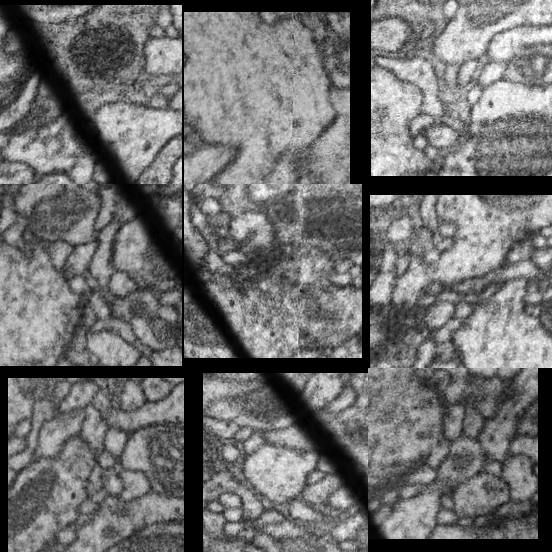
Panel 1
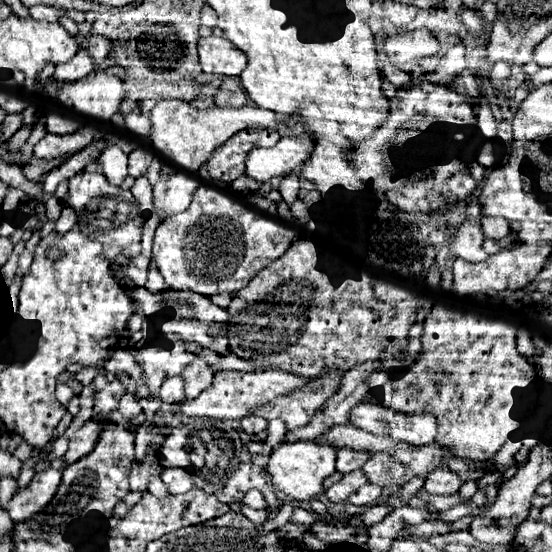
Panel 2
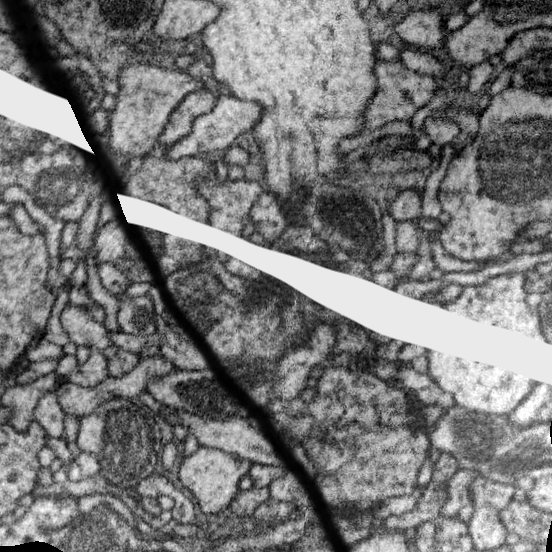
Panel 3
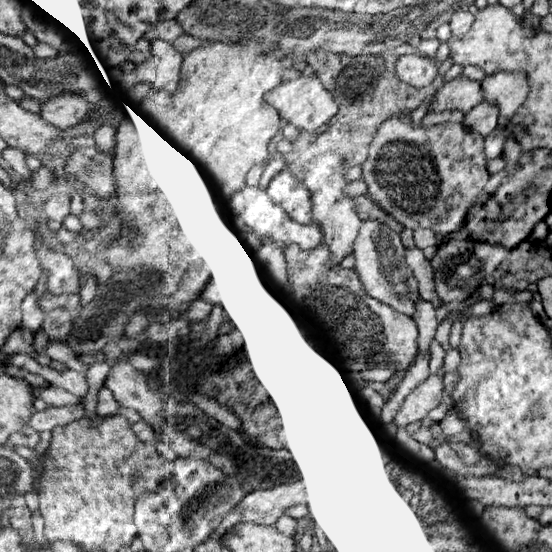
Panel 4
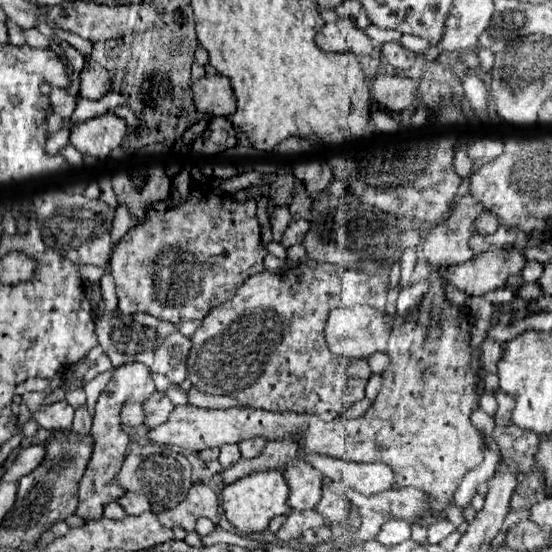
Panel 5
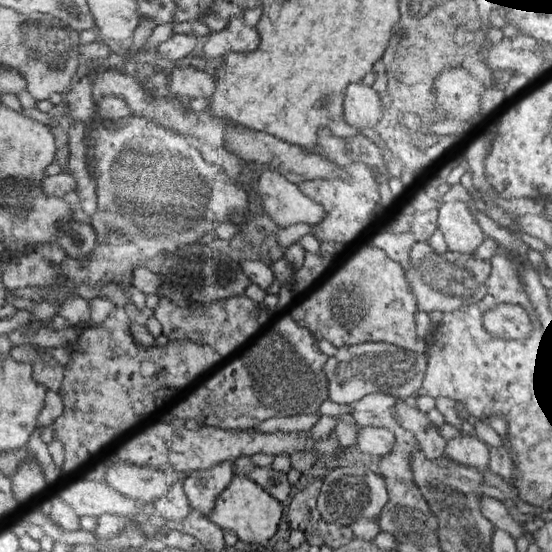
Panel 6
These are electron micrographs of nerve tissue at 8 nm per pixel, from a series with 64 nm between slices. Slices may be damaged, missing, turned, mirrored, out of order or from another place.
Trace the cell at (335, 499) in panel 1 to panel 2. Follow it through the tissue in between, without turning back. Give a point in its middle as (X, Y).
(367, 496)

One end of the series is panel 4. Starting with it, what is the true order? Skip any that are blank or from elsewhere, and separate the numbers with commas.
4, 3, 1, 2, 5, 6

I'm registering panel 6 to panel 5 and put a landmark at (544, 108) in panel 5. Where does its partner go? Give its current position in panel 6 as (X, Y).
(26, 79)

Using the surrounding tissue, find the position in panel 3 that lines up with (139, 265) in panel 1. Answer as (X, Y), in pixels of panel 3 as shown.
(123, 252)

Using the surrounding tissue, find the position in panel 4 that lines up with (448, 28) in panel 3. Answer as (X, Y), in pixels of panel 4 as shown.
(41, 109)

